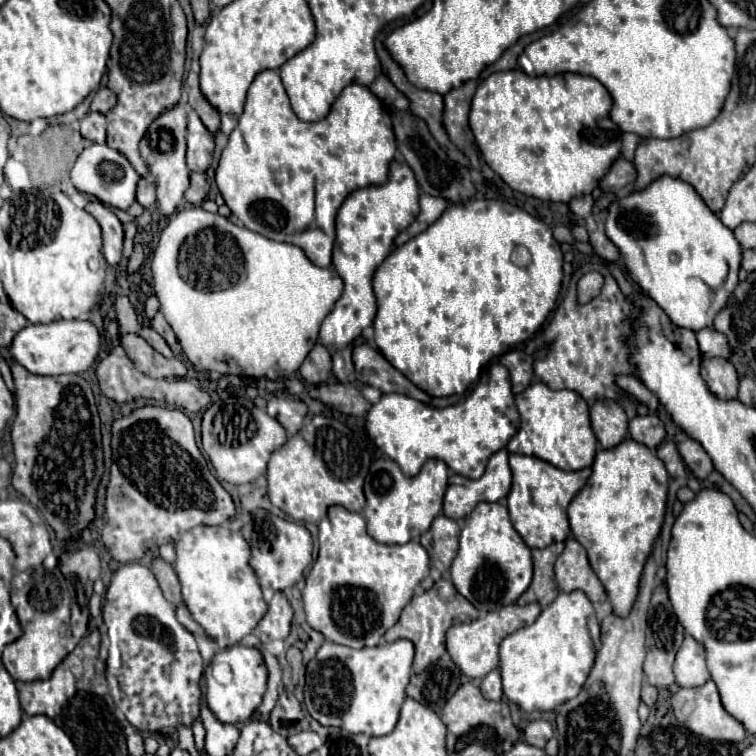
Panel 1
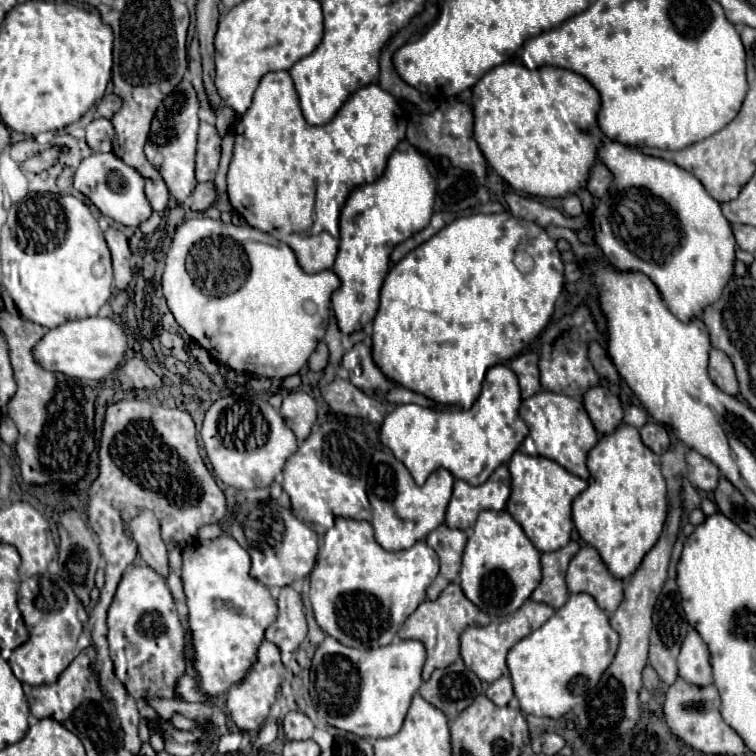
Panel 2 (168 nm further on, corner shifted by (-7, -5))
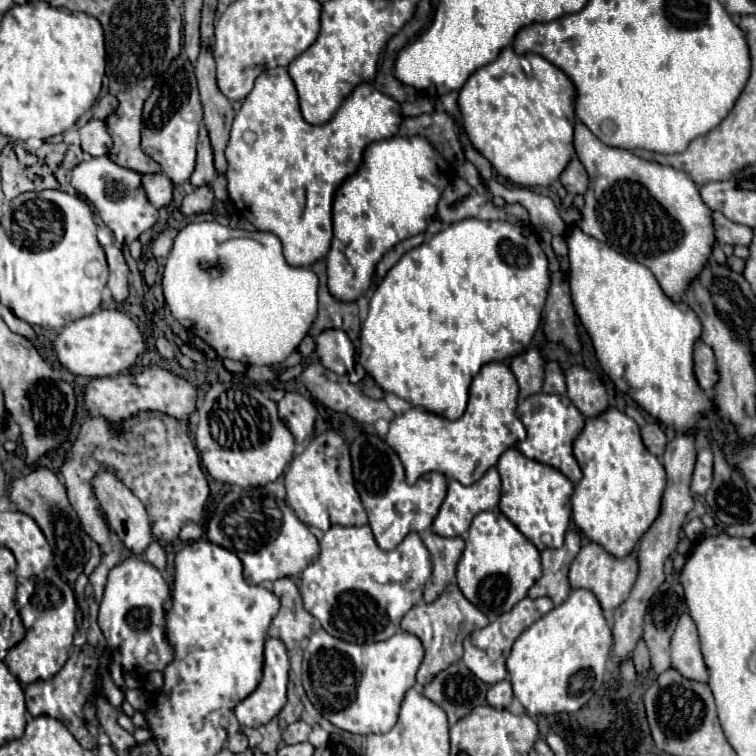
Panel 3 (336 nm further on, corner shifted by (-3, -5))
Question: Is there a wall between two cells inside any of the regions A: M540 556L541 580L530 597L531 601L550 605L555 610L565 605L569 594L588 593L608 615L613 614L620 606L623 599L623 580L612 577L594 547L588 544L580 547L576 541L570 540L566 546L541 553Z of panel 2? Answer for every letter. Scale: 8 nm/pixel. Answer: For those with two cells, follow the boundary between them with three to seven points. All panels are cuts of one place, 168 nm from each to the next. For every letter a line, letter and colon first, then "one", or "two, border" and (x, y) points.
A: two, border (581, 547), (571, 557), (564, 572), (564, 581), (568, 594)

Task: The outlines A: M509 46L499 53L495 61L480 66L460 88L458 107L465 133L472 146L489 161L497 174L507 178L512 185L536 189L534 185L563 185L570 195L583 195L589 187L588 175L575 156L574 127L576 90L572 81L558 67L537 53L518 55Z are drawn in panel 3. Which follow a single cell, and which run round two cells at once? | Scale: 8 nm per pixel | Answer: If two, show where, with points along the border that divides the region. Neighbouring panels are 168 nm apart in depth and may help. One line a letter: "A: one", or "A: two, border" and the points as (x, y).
A: two, border (574, 156), (569, 159), (557, 178), (558, 183)

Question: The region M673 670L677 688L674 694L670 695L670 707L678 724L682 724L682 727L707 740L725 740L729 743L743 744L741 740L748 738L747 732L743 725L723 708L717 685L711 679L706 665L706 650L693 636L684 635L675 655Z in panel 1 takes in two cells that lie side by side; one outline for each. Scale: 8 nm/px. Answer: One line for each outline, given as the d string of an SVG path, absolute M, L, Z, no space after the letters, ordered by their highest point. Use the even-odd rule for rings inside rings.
M684 635L674 661L675 686L694 688L711 679L706 665L706 650L693 636Z
M712 679L694 688L675 688L674 694L670 695L670 707L678 724L682 724L682 727L707 740L725 740L729 743L743 744L741 740L748 738L743 725L723 708L717 685Z

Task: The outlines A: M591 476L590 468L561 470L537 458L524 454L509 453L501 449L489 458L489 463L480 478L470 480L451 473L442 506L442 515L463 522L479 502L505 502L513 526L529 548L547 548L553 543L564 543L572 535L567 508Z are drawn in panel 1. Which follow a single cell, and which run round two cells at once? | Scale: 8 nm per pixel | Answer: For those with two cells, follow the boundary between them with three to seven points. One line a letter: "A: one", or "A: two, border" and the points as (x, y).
A: two, border (509, 453), (507, 460), (511, 472), (511, 484), (505, 496), (505, 501)

